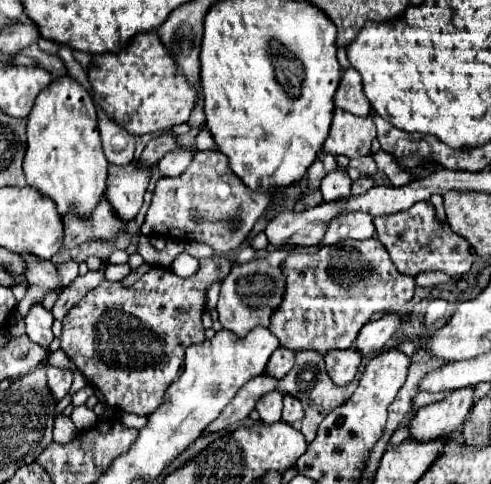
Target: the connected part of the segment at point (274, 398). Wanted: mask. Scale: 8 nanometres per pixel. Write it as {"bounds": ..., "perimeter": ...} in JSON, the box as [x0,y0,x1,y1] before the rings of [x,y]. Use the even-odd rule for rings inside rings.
{"bounds":[255,391,283,423],"perimeter":[[[269,391],[267,395],[263,395],[255,407],[261,415],[261,421],[265,423],[275,423],[281,419],[281,409],[283,409],[283,393]]]}

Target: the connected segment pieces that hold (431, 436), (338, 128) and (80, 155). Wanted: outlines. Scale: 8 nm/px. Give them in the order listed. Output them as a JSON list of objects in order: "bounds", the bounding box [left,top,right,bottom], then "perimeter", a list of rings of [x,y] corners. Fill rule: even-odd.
[{"bounds":[409,387,473,443],"perimeter":[[[471,387],[457,389],[447,399],[421,407],[409,421],[409,439],[427,443],[439,437],[449,437],[465,421],[471,407],[473,407]]]},{"bounds":[323,109,375,157],"perimeter":[[[335,109],[329,137],[323,143],[323,153],[363,157],[369,155],[375,139],[375,123],[369,117],[355,117],[343,109]]]},{"bounds":[23,75,107,217],"perimeter":[[[69,75],[51,81],[51,87],[41,89],[27,117],[27,153],[23,171],[27,183],[57,203],[61,215],[73,205],[83,217],[91,215],[105,191],[107,159],[101,149],[97,107],[89,91]]]}]

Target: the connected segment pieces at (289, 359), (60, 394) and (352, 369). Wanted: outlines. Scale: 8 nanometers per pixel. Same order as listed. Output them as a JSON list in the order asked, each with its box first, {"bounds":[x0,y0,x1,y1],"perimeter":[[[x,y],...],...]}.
[{"bounds":[265,347,295,379],"perimeter":[[[277,347],[275,353],[271,355],[269,363],[267,363],[265,373],[275,375],[275,379],[281,379],[281,377],[285,377],[289,373],[293,363],[295,363],[295,353],[291,349],[287,349],[287,347]]]},{"bounds":[47,365,73,399],"perimeter":[[[47,365],[47,379],[49,379],[49,387],[55,395],[55,399],[63,399],[73,383],[73,369],[65,369],[65,367],[53,367]]]},{"bounds":[325,347,363,385],"perimeter":[[[351,347],[351,349],[333,349],[325,355],[327,371],[331,371],[331,379],[335,379],[335,383],[339,383],[339,385],[349,383],[357,375],[361,359],[363,357],[359,355],[359,351],[355,347]]]}]

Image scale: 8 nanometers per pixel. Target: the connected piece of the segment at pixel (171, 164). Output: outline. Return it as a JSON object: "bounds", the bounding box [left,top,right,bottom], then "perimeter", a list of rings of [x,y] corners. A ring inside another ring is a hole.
{"bounds":[157,151,193,177],"perimeter":[[[173,151],[171,155],[165,155],[165,159],[157,163],[157,167],[163,177],[177,177],[189,167],[191,159],[193,159],[193,153],[189,151]]]}

